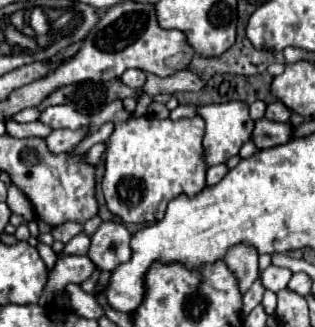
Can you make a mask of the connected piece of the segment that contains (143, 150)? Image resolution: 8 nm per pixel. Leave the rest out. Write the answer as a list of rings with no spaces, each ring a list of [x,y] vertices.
[[[114,99],[106,107],[102,107],[98,113],[80,113],[72,105],[52,105],[46,107],[40,113],[40,121],[52,129],[82,129],[88,127],[90,133],[98,131],[104,123],[114,123],[114,131],[106,141],[106,171],[102,179],[102,191],[106,199],[106,207],[110,213],[120,217],[124,223],[136,223],[136,225],[150,225],[164,217],[166,207],[172,199],[178,195],[194,197],[198,195],[206,185],[206,165],[202,161],[202,137],[204,137],[204,121],[202,117],[194,119],[156,119],[156,117],[136,117],[132,111],[124,109],[120,99]]]

